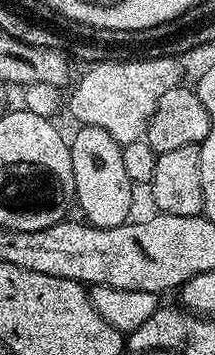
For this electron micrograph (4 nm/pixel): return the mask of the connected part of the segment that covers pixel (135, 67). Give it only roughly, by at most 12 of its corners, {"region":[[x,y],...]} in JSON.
{"region":[[174,57],[87,66],[69,92],[79,124],[141,139],[183,82]]}

